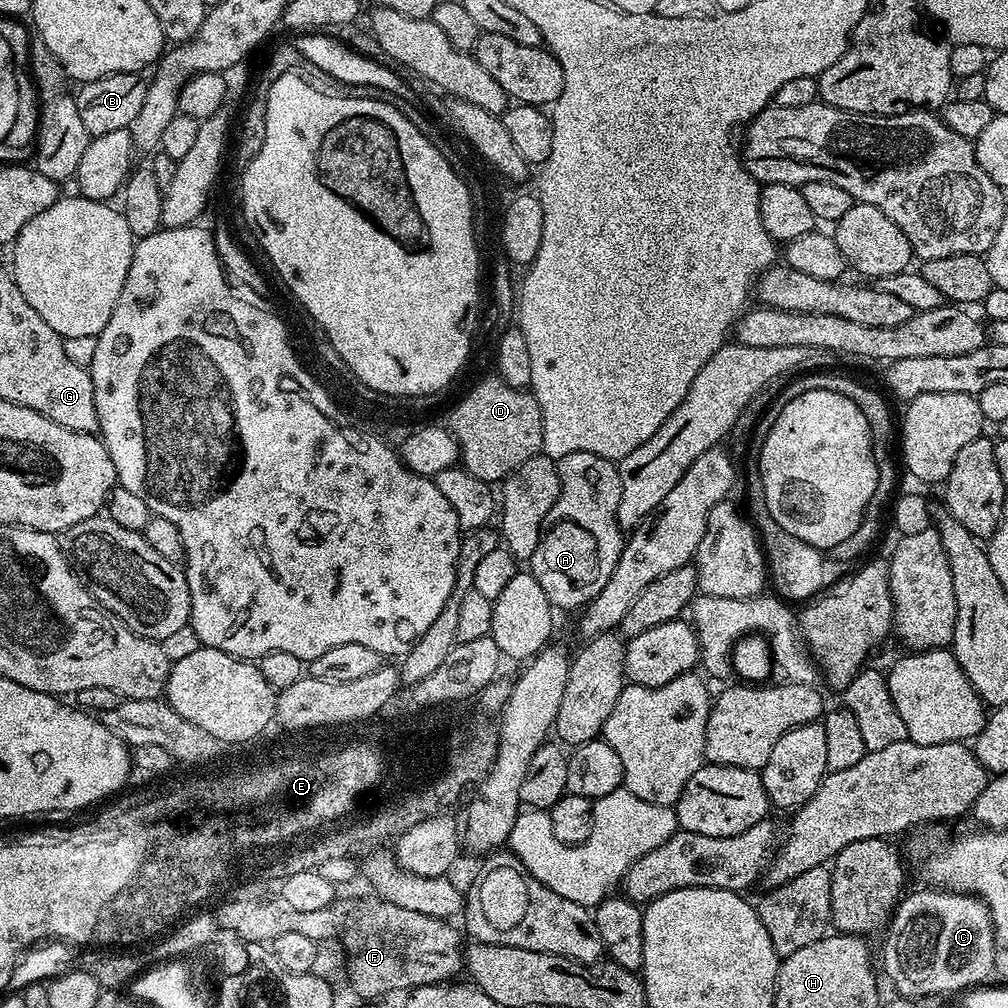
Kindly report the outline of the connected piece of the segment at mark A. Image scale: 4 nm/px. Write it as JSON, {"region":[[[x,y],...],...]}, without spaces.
{"region":[[[571,452],[559,457],[560,493],[551,510],[560,521],[541,535],[530,561],[532,577],[557,609],[583,609],[606,586],[618,566],[626,539],[616,515],[622,494],[620,470],[597,454]]]}

